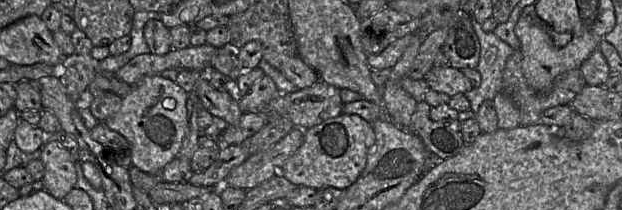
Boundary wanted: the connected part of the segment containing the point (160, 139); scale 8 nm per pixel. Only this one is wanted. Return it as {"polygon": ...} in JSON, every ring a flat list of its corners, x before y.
{"polygon":[[160,74,146,76,122,98,119,111,107,118,104,123,128,140,133,166,149,174,161,173,164,167,178,156,181,149,188,125,187,99,188,93,176,82]]}

